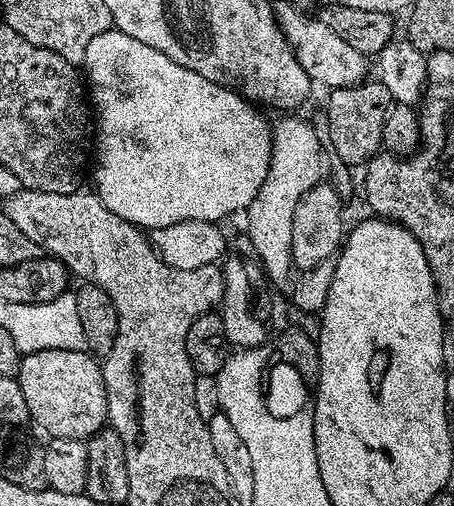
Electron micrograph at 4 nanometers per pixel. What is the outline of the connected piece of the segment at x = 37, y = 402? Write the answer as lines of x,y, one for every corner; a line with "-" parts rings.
42,350
20,357
19,387
31,413
31,422
44,430
47,438
91,438
107,422
107,393
102,365
87,350

